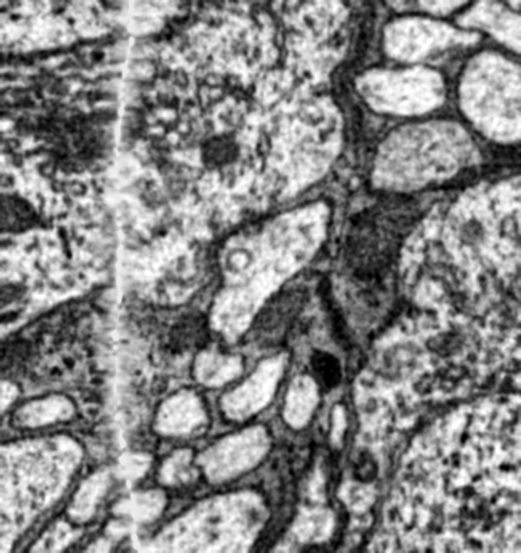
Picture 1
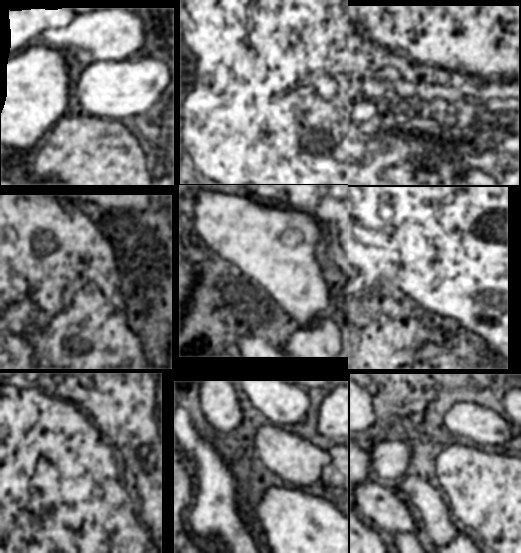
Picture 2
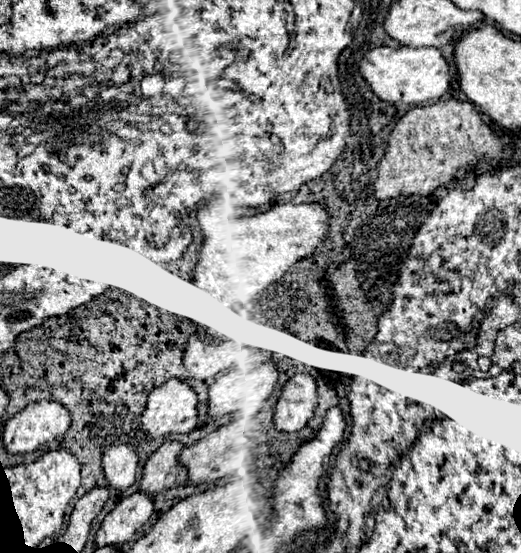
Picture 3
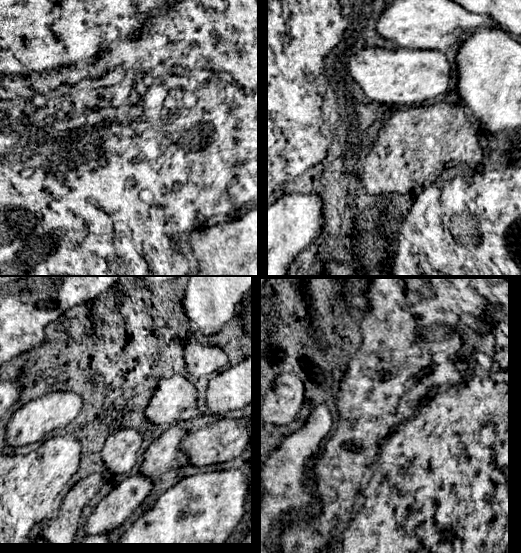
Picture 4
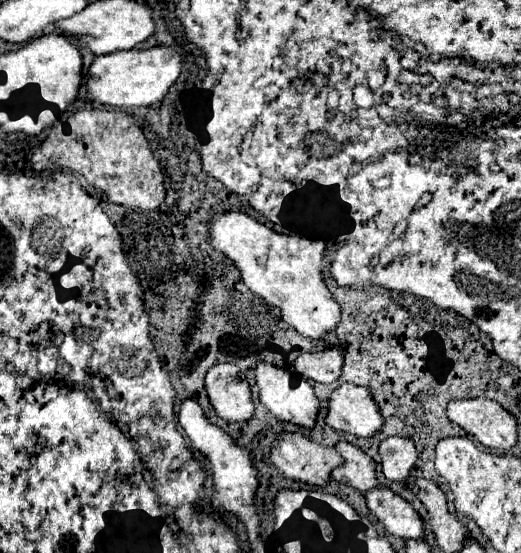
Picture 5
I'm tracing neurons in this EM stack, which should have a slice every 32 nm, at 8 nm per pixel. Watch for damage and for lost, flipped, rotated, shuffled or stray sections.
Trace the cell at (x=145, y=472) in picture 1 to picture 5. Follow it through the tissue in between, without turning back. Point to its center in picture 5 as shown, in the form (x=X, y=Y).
(x=398, y=455)

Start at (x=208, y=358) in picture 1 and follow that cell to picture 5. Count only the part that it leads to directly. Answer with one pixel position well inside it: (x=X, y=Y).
(x=325, y=367)

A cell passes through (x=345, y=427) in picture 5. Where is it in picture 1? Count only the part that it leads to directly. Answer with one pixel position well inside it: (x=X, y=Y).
(x=184, y=416)

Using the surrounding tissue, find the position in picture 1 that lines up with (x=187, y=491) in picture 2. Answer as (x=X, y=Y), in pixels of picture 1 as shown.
(x=337, y=492)

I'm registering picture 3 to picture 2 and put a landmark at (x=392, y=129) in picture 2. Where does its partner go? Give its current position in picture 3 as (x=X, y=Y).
(x=122, y=105)

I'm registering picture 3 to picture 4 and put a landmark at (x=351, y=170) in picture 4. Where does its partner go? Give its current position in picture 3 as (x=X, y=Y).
(x=356, y=181)

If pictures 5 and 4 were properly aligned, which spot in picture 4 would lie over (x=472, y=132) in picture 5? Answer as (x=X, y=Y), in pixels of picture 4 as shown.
(x=47, y=138)

